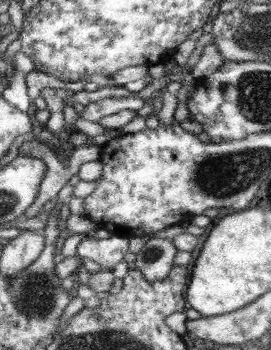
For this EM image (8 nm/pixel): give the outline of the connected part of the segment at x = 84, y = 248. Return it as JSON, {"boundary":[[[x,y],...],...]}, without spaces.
{"boundary":[[[93,234],[83,236],[76,251],[77,255],[99,263],[102,270],[112,269],[116,263],[124,261],[127,252],[127,237],[112,235],[106,239],[98,239]]]}

